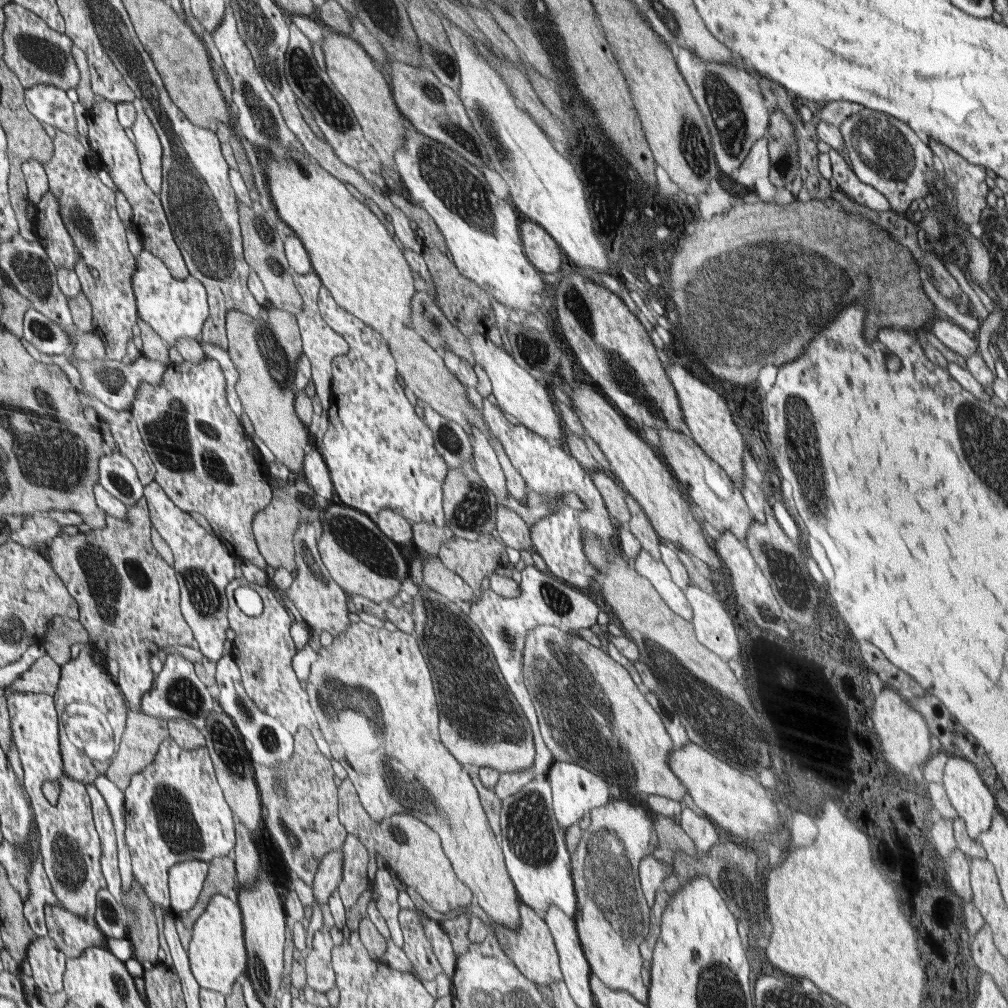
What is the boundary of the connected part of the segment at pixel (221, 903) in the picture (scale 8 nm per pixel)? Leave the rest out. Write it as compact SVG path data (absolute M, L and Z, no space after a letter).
M215 894L204 912L191 930L191 940L187 946L187 956L194 978L200 987L221 992L224 995L232 993L236 978L246 968L245 939L242 938L242 918L238 904L229 897Z

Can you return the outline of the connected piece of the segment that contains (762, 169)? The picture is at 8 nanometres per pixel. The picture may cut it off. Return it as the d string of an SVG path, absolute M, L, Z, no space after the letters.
M765 135L755 142L747 154L746 160L744 160L739 169L729 177L744 187L754 188L754 182L756 182L758 178L766 178L769 176L770 167L768 138Z

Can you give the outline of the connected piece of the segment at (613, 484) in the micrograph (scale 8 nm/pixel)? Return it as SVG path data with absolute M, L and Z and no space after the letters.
M590 471L594 483L603 494L604 502L607 502L607 508L612 516L616 518L619 524L626 524L630 521L630 510L626 504L626 491L618 484L611 474L605 474L603 471Z

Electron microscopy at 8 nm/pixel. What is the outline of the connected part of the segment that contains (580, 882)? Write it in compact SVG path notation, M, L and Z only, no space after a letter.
M611 799L609 804L593 811L592 826L582 832L580 843L571 854L575 898L579 902L574 921L591 972L608 988L625 990L645 1005L648 1004L650 988L642 982L643 956L640 945L644 944L644 939L652 929L652 906L648 906L648 900L644 899L644 890L640 883L640 860L652 855L657 846L652 816L652 810L648 810L647 806L632 806L632 802Z

